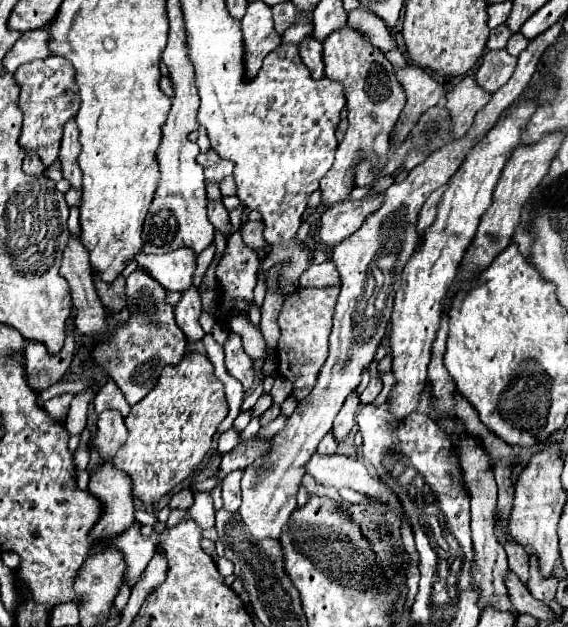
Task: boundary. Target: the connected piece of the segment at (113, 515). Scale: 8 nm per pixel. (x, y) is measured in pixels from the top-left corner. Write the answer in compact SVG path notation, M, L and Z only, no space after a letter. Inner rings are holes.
M111 462L101 464L101 468L91 476L89 492L103 504L103 518L95 524L91 536L95 540L109 540L135 522L133 490L127 474L115 470Z

